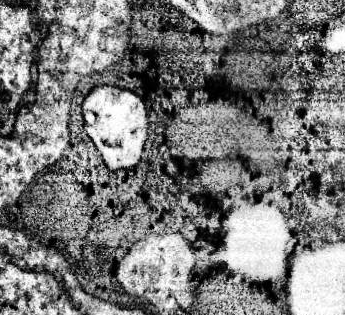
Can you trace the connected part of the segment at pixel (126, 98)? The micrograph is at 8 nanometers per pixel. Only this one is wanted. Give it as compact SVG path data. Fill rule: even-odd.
M96 86L84 98L82 110L86 132L100 150L106 166L110 170L134 168L142 158L144 142L148 138L148 112L144 100L138 94L122 90L118 86Z

